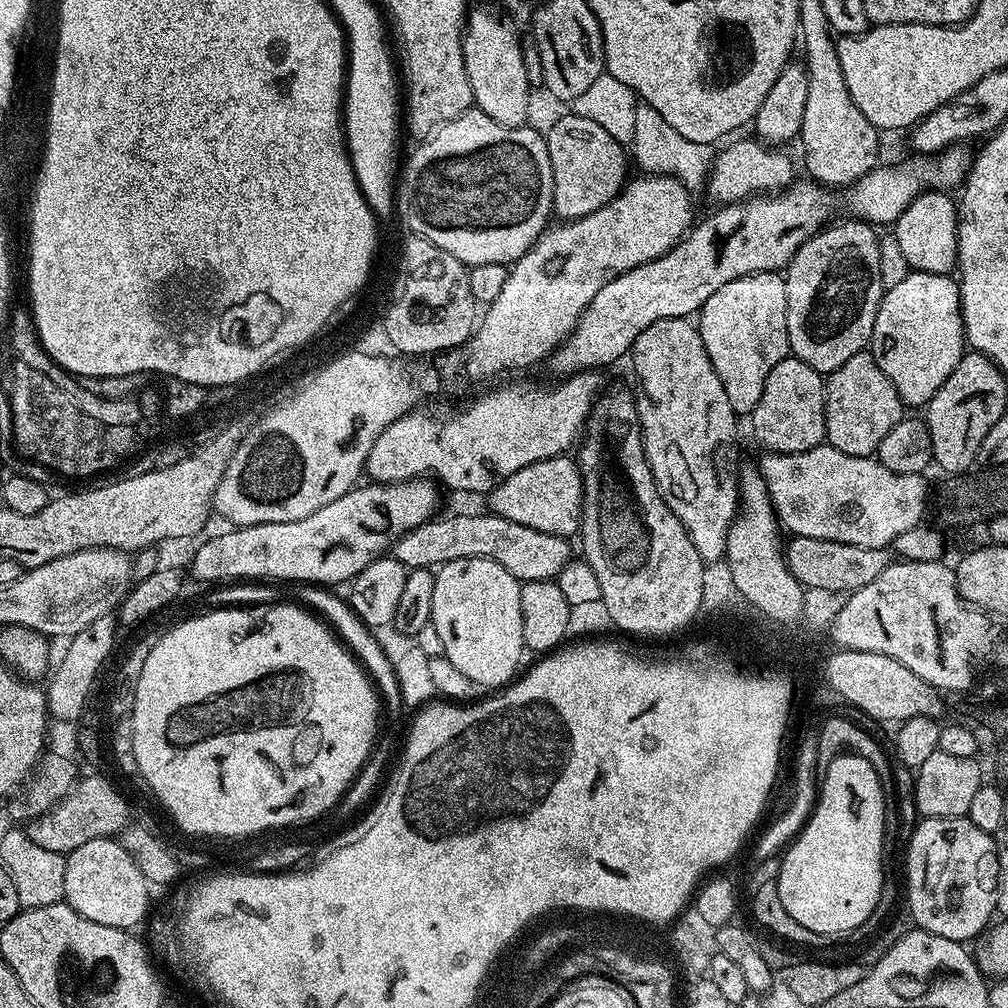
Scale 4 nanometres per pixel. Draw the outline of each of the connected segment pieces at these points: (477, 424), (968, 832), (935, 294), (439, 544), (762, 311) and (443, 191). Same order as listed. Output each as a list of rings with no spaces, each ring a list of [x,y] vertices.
[[[596,370],[573,372],[556,382],[560,384],[553,388],[548,384],[504,384],[493,392],[474,397],[465,408],[417,406],[378,434],[378,442],[374,442],[368,455],[367,475],[378,484],[402,484],[431,478],[445,489],[472,492],[476,488],[476,480],[488,480],[491,476],[503,478],[514,474],[514,470],[522,470],[522,466],[565,455],[568,447],[572,443],[573,447],[581,439],[584,425],[592,415],[592,405],[601,395],[600,376]]]
[[[967,816],[924,818],[907,840],[906,899],[915,927],[942,938],[975,941],[996,912],[1000,863],[993,833],[978,830]]]
[[[909,271],[898,286],[887,289],[878,306],[878,314],[874,318],[874,330],[870,341],[870,351],[874,362],[882,366],[882,374],[890,378],[894,390],[898,390],[900,401],[909,409],[923,409],[938,394],[938,386],[954,374],[954,366],[964,357],[966,341],[964,323],[960,313],[960,286],[951,275],[926,274]]]
[[[464,512],[461,516],[442,516],[430,519],[422,526],[399,536],[390,549],[391,555],[409,570],[435,569],[458,558],[486,558],[498,562],[502,570],[514,574],[514,578],[521,582],[555,580],[556,575],[568,565],[569,541],[563,536],[542,534],[542,530],[530,530],[530,526],[518,526],[518,522],[510,522],[510,518],[491,514],[471,516]]]
[[[755,272],[726,282],[700,307],[698,327],[702,346],[706,346],[706,354],[710,354],[710,362],[718,378],[722,378],[722,390],[730,398],[730,406],[737,417],[747,417],[758,406],[758,398],[762,398],[770,370],[790,356],[783,275]]]
[[[473,106],[468,111],[463,112],[458,118],[446,122],[441,128],[437,128],[431,136],[421,139],[420,144],[412,152],[412,157],[408,160],[408,165],[403,165],[402,175],[398,180],[398,216],[408,223],[408,232],[426,238],[434,242],[446,254],[454,254],[466,266],[473,264],[485,264],[486,262],[498,262],[505,266],[511,266],[525,256],[536,240],[549,227],[548,216],[553,215],[552,211],[552,171],[550,170],[550,154],[548,153],[548,142],[543,135],[540,136],[532,129],[532,126],[523,128],[507,128],[494,118],[486,118],[479,108]]]

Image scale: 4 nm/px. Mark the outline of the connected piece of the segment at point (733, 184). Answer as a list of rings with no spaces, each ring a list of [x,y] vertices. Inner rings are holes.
[[[756,138],[751,139],[733,139],[728,142],[733,144],[725,143],[725,148],[715,153],[712,175],[708,177],[706,192],[717,200],[717,205],[735,204],[737,200],[747,200],[749,196],[776,194],[793,183],[792,160],[784,153],[785,149],[780,146],[769,146]]]

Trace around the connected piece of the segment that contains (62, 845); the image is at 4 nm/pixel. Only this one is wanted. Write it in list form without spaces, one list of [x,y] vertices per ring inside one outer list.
[[[107,775],[88,776],[77,779],[76,787],[59,800],[48,812],[43,812],[37,820],[29,820],[26,831],[30,842],[51,852],[67,854],[78,850],[82,842],[90,842],[103,836],[112,838],[129,827],[129,801],[123,791]]]

